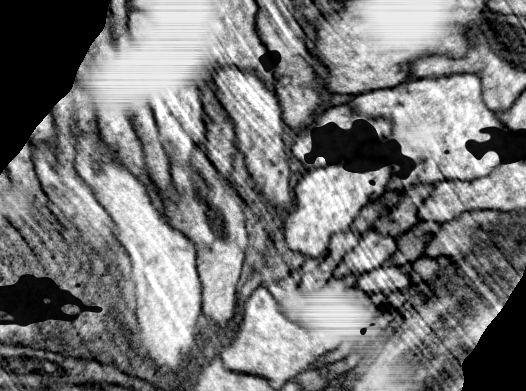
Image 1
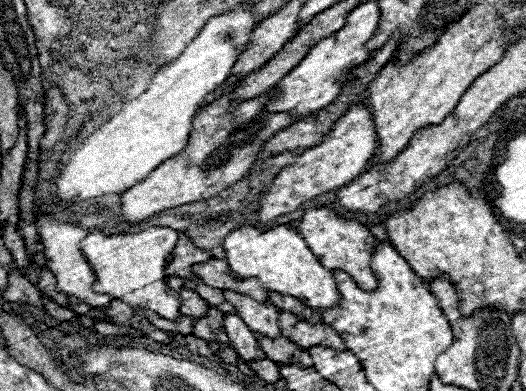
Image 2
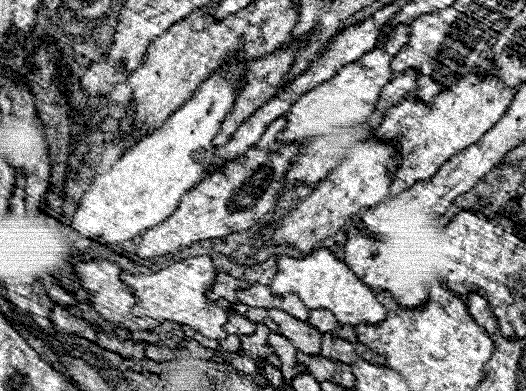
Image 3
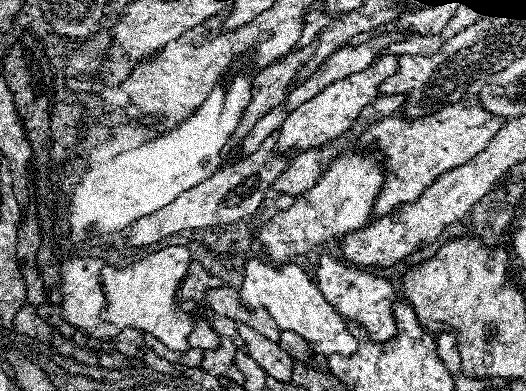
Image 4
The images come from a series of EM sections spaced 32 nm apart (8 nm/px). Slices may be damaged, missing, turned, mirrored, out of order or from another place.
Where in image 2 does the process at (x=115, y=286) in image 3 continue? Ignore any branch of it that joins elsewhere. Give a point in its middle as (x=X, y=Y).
(x=63, y=255)

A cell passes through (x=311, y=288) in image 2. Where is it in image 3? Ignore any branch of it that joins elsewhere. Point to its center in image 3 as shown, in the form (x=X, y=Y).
(x=325, y=284)

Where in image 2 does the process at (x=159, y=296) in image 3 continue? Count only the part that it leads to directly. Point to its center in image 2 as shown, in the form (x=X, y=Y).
(x=131, y=266)

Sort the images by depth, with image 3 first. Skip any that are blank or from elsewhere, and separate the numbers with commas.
3, 4, 1, 2

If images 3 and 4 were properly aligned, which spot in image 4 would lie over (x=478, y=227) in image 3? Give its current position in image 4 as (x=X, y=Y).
(x=467, y=263)

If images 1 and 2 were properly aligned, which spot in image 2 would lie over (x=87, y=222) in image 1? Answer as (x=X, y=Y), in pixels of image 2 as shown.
(x=160, y=41)

